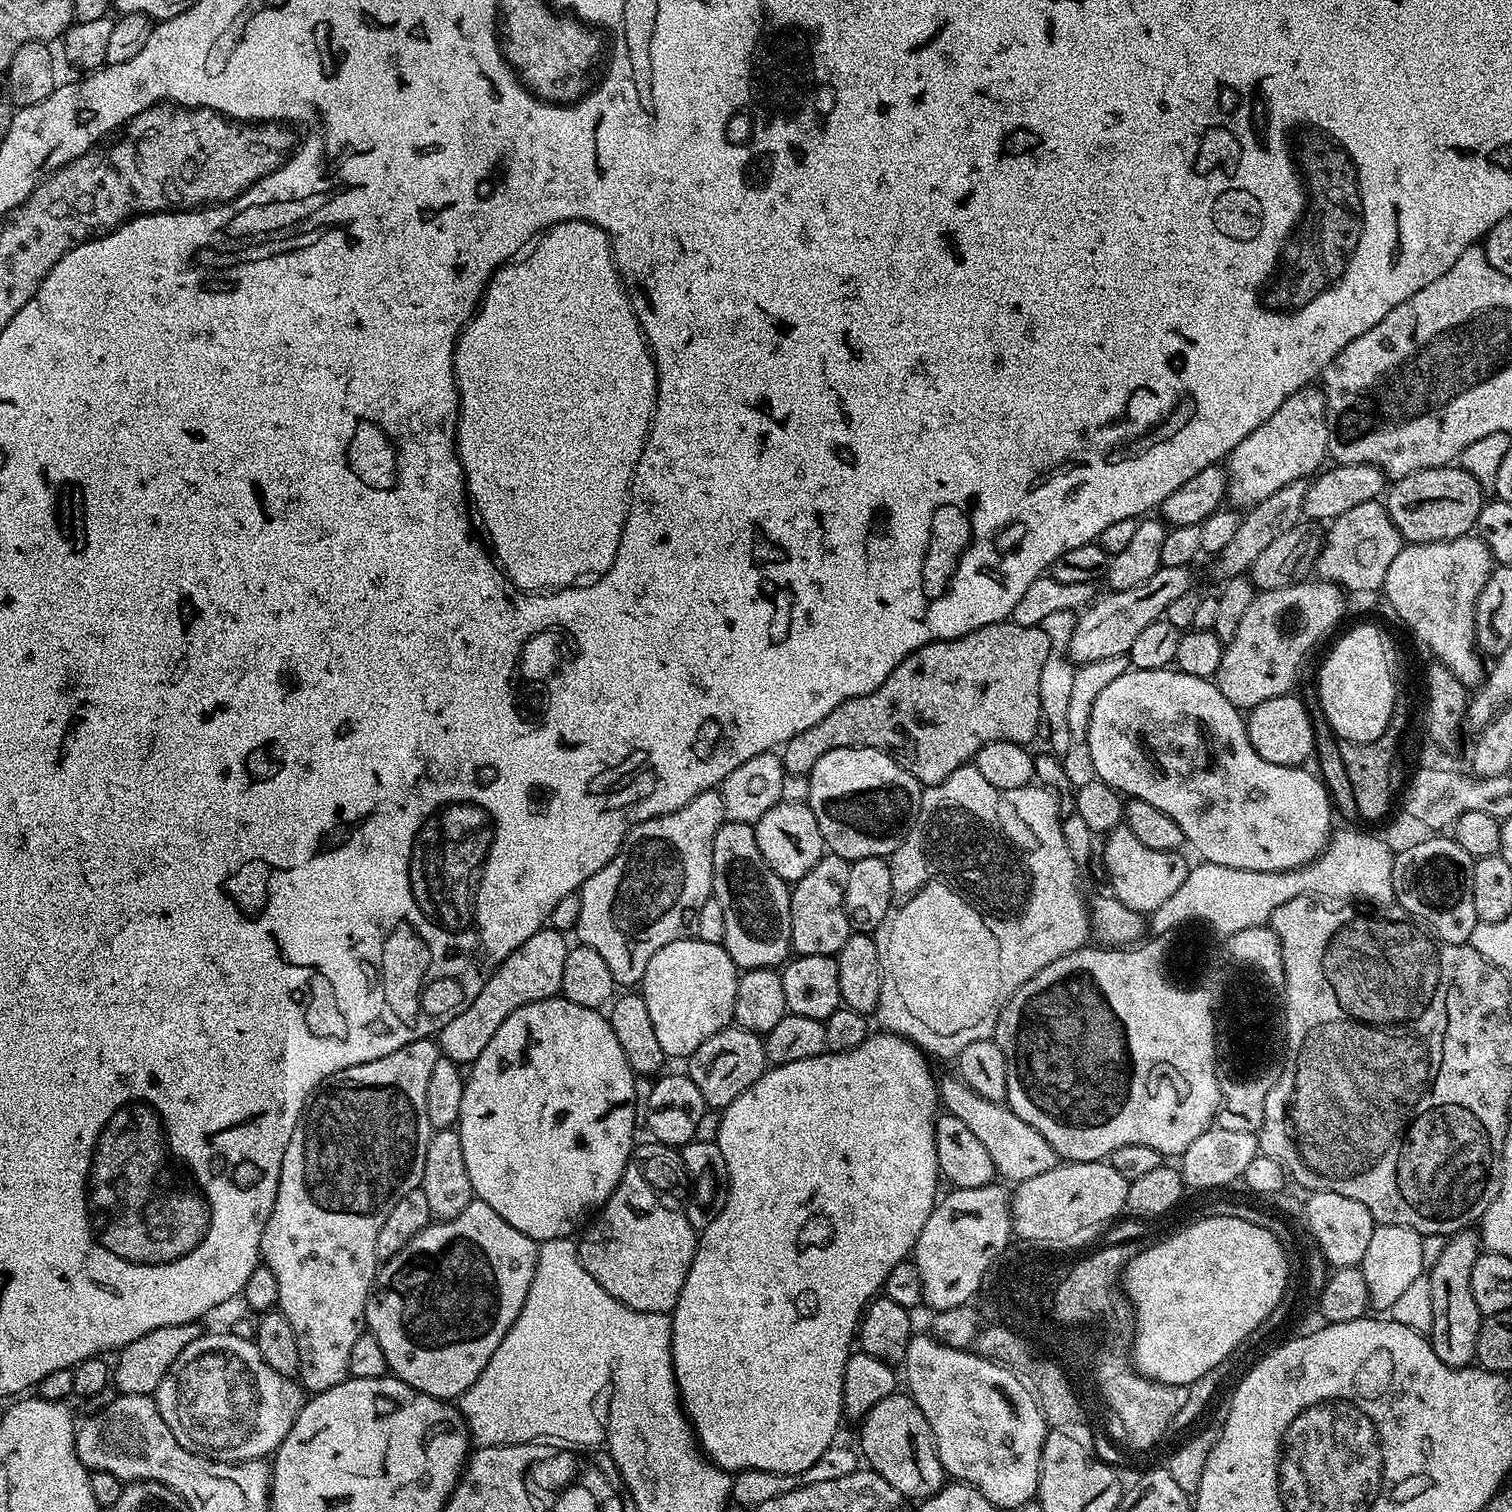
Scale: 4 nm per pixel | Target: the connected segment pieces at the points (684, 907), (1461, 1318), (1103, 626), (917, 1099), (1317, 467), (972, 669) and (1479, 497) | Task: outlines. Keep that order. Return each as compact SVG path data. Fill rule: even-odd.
M719 791L698 794L682 810L632 825L618 854L579 888L581 914L575 935L580 935L579 943L598 950L617 985L639 985L650 958L689 931L702 902L712 896L714 834L725 822Z
M1463 1228L1447 1237L1442 1254L1438 1254L1438 1262L1434 1262L1427 1273L1430 1299L1434 1301L1434 1326L1430 1333L1432 1349L1451 1368L1469 1367L1476 1359L1476 1343L1482 1317L1478 1302L1474 1302L1474 1294L1470 1291L1470 1270L1474 1270L1474 1262L1480 1257L1481 1251L1479 1231Z
M1162 566L1156 571L1154 578L1146 578L1142 586L1130 586L1130 590L1109 591L1108 596L1102 598L1100 596L1083 613L1085 616L1081 615L1077 619L1076 629L1070 638L1070 646L1066 653L1067 659L1072 659L1073 665L1079 666L1090 662L1102 662L1102 658L1127 656L1138 634L1142 634L1142 630L1150 626L1150 622L1161 619L1166 606L1170 606L1174 598L1182 598L1182 594L1190 591L1193 587L1192 571L1191 567L1166 568Z
M883 1030L875 1034L869 1034L862 1042L862 1046L856 1046L854 1050L845 1052L823 1052L820 1056L814 1058L802 1058L802 1062L786 1062L769 1067L764 1075L758 1078L758 1082L751 1084L747 1090L734 1102L730 1102L728 1108L723 1109L720 1115L720 1129L717 1132L715 1143L722 1150L722 1165L726 1173L726 1199L723 1201L724 1209L713 1218L708 1224L705 1232L701 1231L698 1236L696 1253L692 1259L690 1270L686 1274L686 1282L682 1286L682 1294L678 1294L676 1308L672 1311L672 1365L676 1375L676 1384L680 1388L680 1403L684 1406L684 1415L688 1417L688 1423L692 1426L692 1431L696 1437L696 1443L701 1452L708 1457L712 1463L717 1464L719 1468L724 1469L729 1474L745 1472L746 1470L766 1470L767 1472L777 1472L778 1474L790 1474L791 1476L800 1476L822 1454L827 1448L831 1448L837 1439L836 1431L840 1428L840 1420L845 1419L844 1414L844 1371L846 1362L854 1351L854 1341L858 1336L858 1329L861 1319L864 1315L866 1305L883 1289L886 1278L898 1262L909 1259L913 1255L918 1234L922 1234L922 1226L926 1226L926 1218L930 1218L932 1211L936 1209L938 1195L936 1196L936 1187L942 1184L940 1167L938 1166L938 1154L934 1146L934 1134L936 1133L936 1121L938 1119L938 1080L932 1077L932 1068L928 1065L929 1057L923 1048L910 1043L906 1038L895 1036L892 1032Z
M1309 386L1290 394L1269 420L1262 422L1254 434L1246 434L1226 457L1227 503L1240 510L1253 508L1262 498L1282 490L1282 486L1319 473L1327 456L1328 407L1324 389Z
M1011 622L982 626L970 634L959 636L956 640L935 640L933 644L927 644L926 647L919 648L910 653L892 671L890 678L886 678L886 682L882 682L882 686L878 686L878 690L874 690L870 694L855 696L838 706L834 706L834 710L830 710L830 714L826 714L826 718L822 718L822 722L814 722L814 726L802 730L802 734L794 734L794 738L787 740L782 746L784 771L789 776L807 776L812 771L814 762L818 762L818 758L822 758L822 754L830 754L830 750L876 748L879 752L886 752L894 757L913 778L920 781L921 785L941 784L946 778L950 778L950 774L954 774L954 770L958 770L962 765L975 761L978 750L982 750L982 746L986 746L990 742L1001 740L1002 742L1014 742L1015 744L1025 746L1031 745L1030 742L1035 738L1036 731L1042 728L1042 717L1040 715L1040 689L1042 681L1040 679L1044 676L1044 656L1051 657L1052 655L1050 638L1046 638L1046 634L1040 627L1018 626Z
M1459 466L1418 470L1395 481L1387 489L1387 496L1390 518L1409 544L1429 544L1469 535L1486 503L1485 489L1480 488L1478 482L1474 482L1474 478Z

